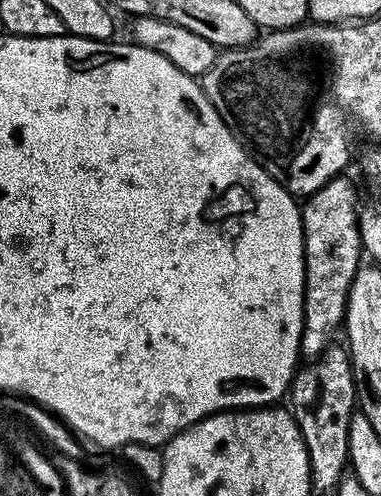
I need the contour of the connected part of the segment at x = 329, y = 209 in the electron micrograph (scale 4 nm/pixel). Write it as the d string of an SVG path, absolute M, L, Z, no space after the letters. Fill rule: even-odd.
M337 176L331 178L328 183L322 188L318 188L318 192L307 195L303 199L302 209L300 211L300 219L302 220L302 228L304 229L304 331L300 337L300 357L304 360L311 360L322 356L324 351L329 346L333 345L334 339L332 338L338 331L343 327L344 324L344 313L348 307L348 293L350 288L354 284L354 276L360 271L362 265L362 247L360 244L360 212L361 207L356 206L356 190L352 187L352 182L348 179L348 176Z

